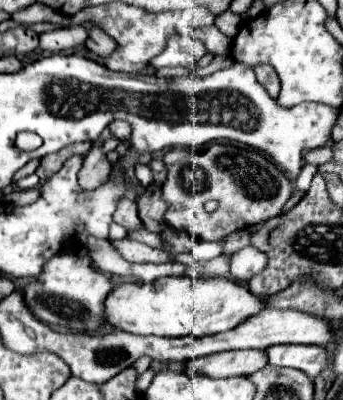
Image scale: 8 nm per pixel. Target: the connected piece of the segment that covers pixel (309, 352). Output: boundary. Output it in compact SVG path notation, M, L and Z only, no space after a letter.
M269 346L265 350L271 366L287 366L305 372L311 380L325 368L327 350L323 346Z

